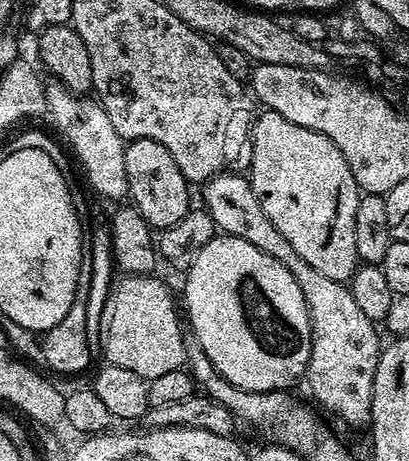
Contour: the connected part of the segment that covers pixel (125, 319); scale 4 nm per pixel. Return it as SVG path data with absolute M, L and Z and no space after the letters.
M158 276L115 277L100 316L101 357L109 365L128 368L128 372L136 372L136 376L147 380L183 369L188 342L182 339L182 326L184 330L179 303L174 303L169 288Z

